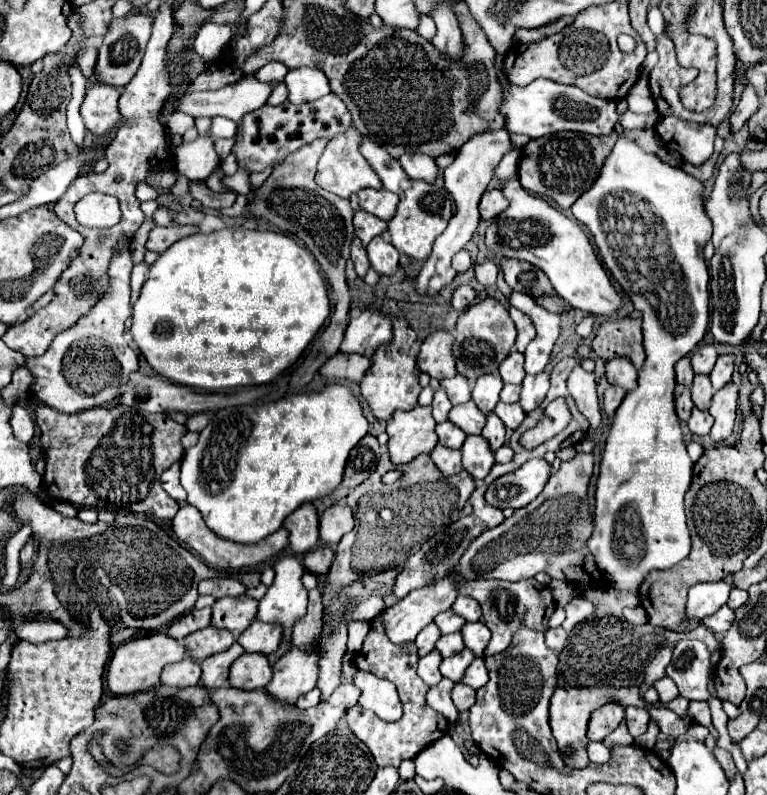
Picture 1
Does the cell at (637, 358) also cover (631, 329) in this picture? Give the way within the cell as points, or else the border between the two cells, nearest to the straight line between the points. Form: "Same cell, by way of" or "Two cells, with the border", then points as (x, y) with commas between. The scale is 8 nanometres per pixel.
Same cell, by way of (631, 343)

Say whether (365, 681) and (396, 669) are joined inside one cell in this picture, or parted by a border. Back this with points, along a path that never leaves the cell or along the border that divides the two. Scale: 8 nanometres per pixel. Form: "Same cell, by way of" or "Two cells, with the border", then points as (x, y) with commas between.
Two cells, with the border (357, 670), (366, 670), (377, 675), (379, 678), (394, 683), (403, 709)

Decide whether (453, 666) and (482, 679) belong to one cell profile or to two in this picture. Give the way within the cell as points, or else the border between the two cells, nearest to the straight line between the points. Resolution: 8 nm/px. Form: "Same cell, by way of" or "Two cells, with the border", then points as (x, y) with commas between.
Two cells, with the border (461, 682), (464, 673), (468, 670), (470, 663), (474, 661), (475, 657)

